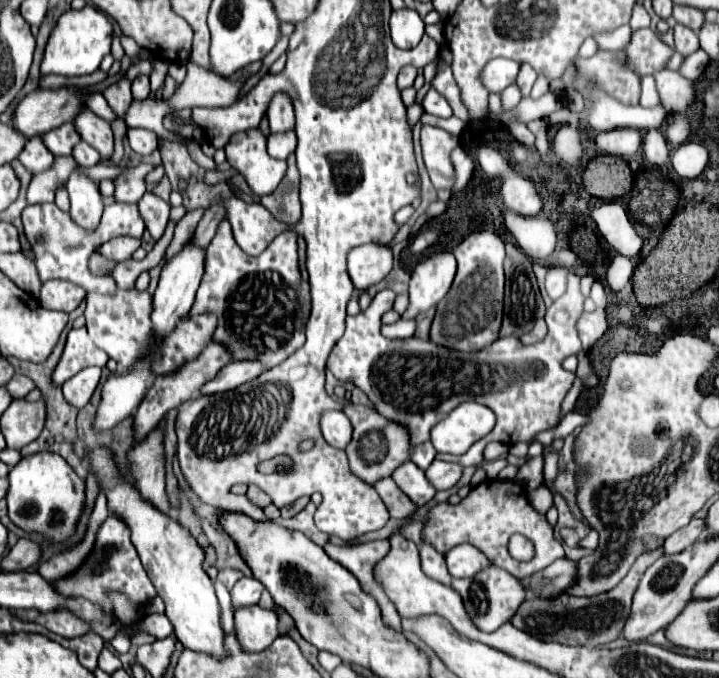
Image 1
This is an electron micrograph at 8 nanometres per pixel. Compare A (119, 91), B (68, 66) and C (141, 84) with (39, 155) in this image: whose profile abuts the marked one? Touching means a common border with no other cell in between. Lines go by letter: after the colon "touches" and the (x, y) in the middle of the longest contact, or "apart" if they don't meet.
A: apart
B: apart
C: apart

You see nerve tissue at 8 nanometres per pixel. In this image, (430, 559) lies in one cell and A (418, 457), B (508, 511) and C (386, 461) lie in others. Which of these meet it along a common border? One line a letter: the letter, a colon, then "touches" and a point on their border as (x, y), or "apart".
A: apart
B: touches (434, 546)
C: apart

